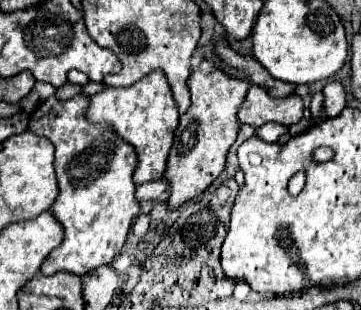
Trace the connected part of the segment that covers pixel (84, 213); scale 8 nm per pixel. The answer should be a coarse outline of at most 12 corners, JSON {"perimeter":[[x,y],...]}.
{"perimeter":[[50,96],[28,130],[56,148],[50,212],[64,240],[40,266],[110,264],[140,214],[136,152]]}

